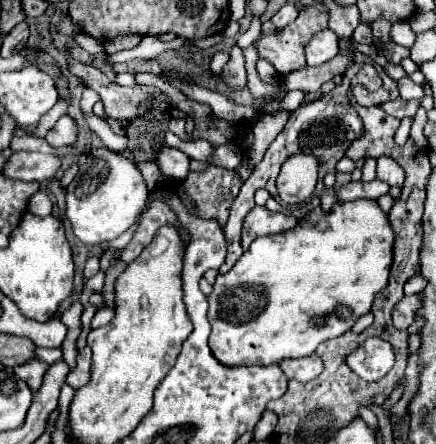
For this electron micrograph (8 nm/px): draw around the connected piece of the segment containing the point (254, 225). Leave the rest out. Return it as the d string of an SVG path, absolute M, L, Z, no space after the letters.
M255 207L249 211L249 217L243 221L243 235L241 235L241 247L247 251L251 241L265 235L275 235L281 231L287 231L297 225L297 219L285 213L271 213L265 207Z

